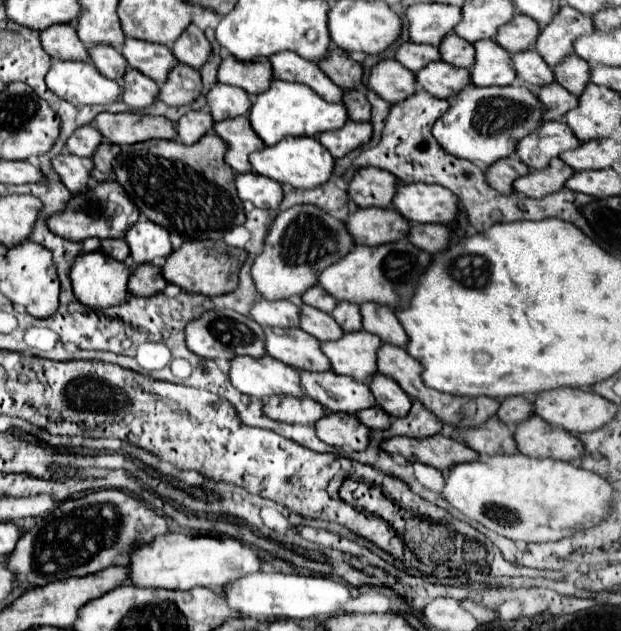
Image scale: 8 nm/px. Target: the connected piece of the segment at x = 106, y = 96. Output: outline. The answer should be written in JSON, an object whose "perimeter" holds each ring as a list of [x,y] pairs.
{"perimeter":[[[53,60],[45,78],[47,86],[73,106],[111,104],[121,98],[121,86],[105,78],[91,62]]]}

